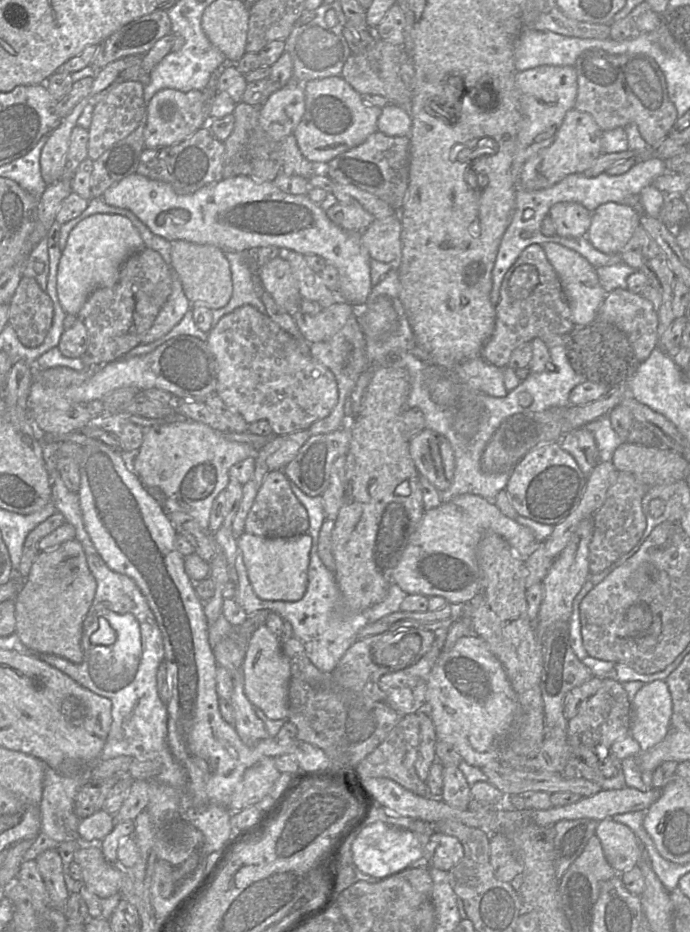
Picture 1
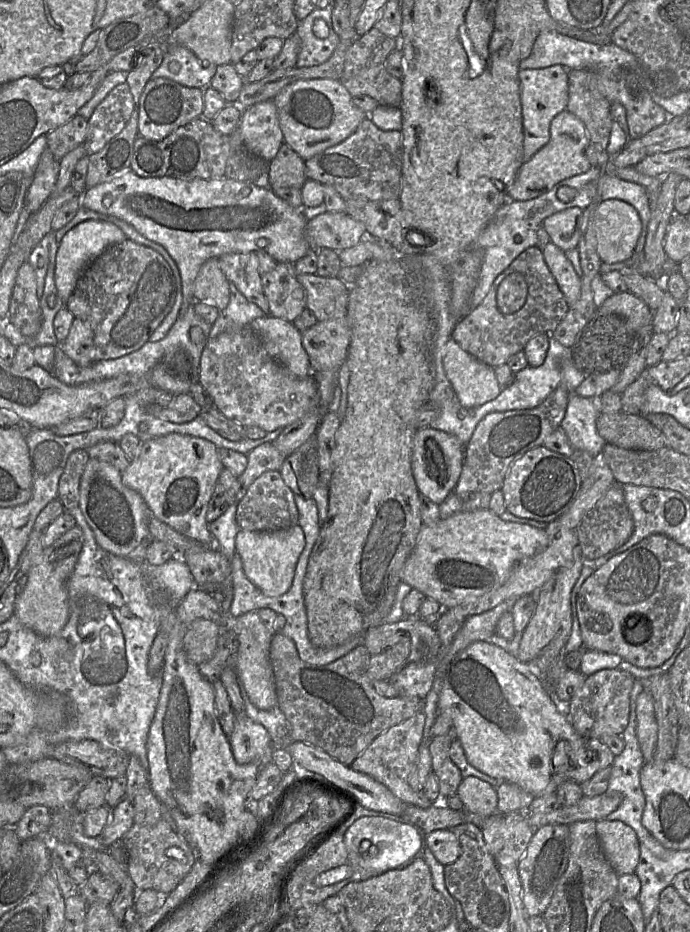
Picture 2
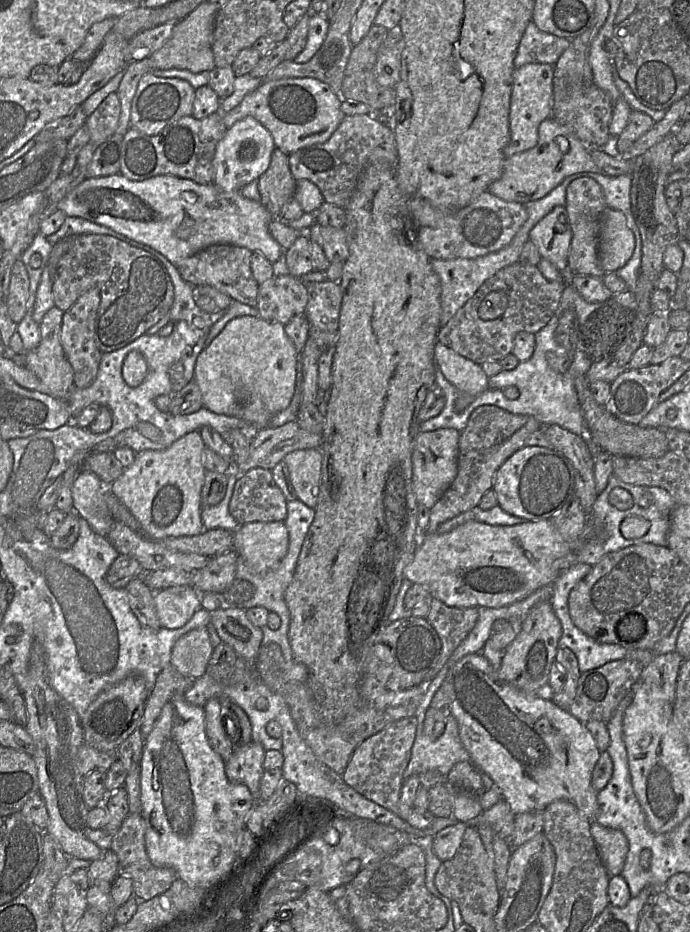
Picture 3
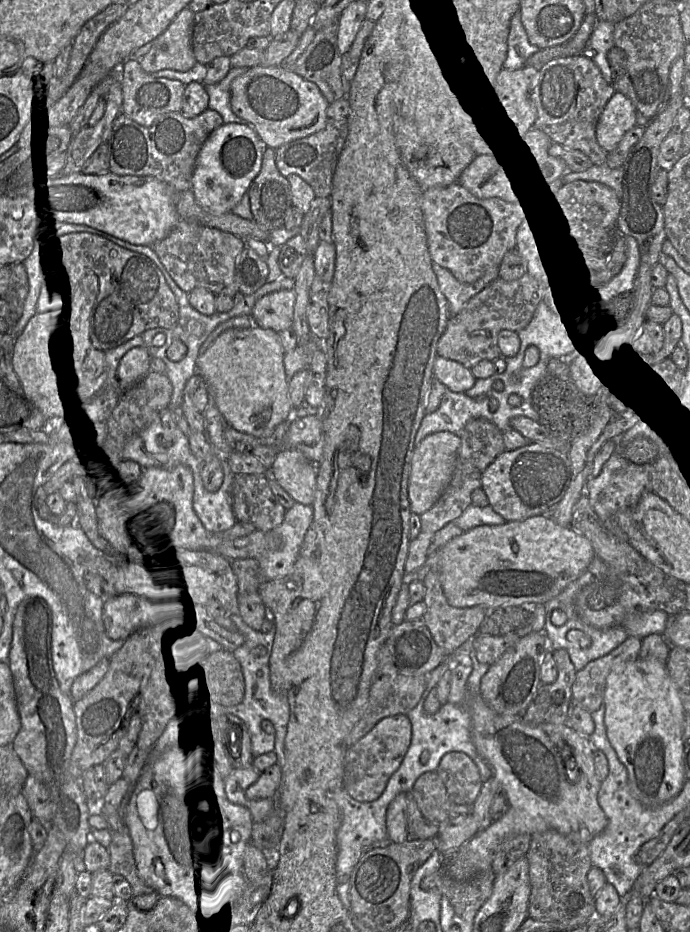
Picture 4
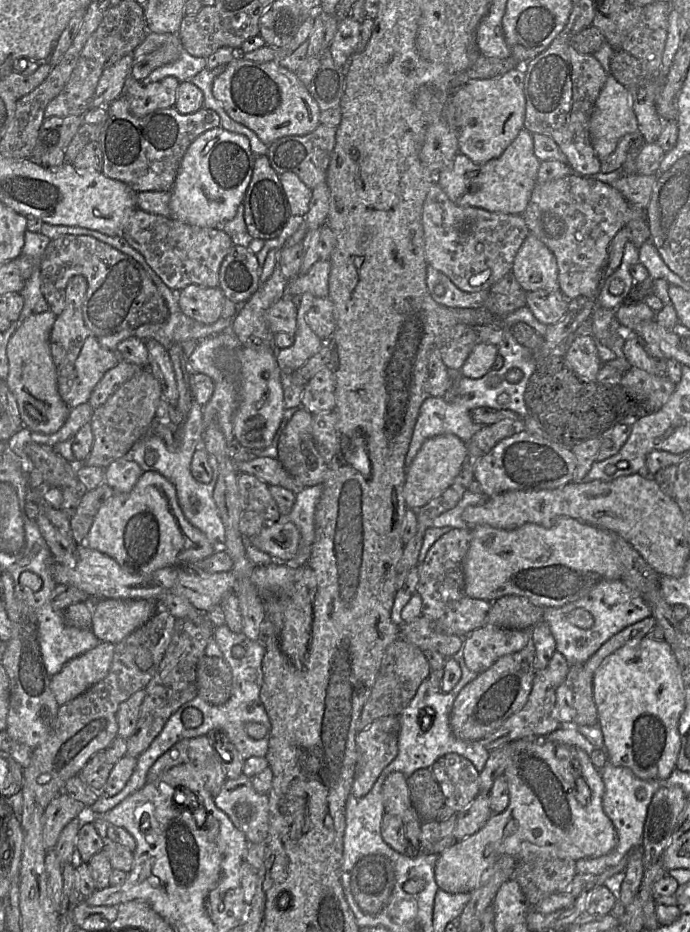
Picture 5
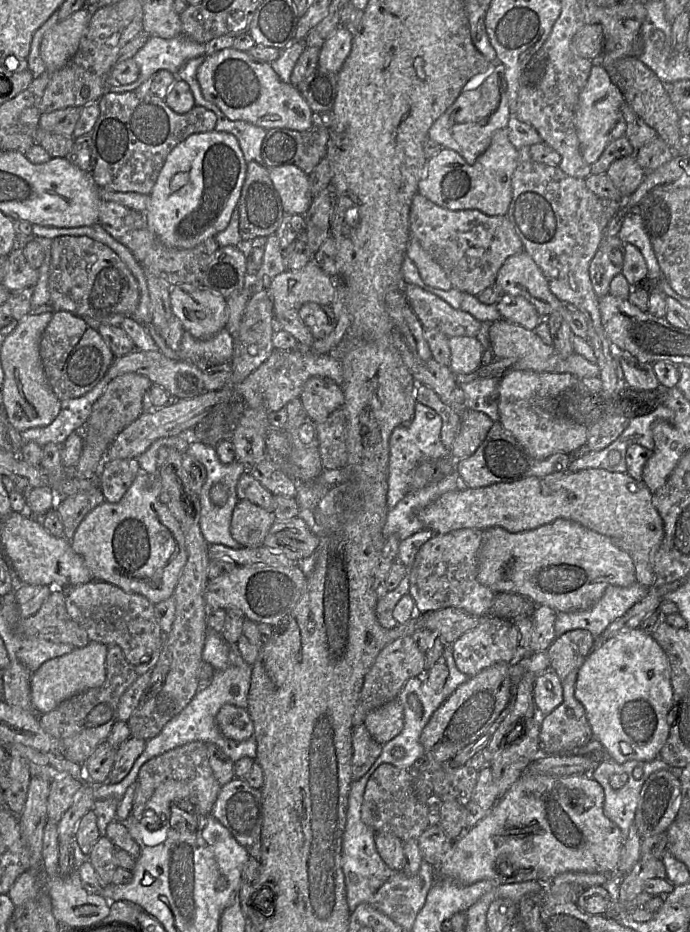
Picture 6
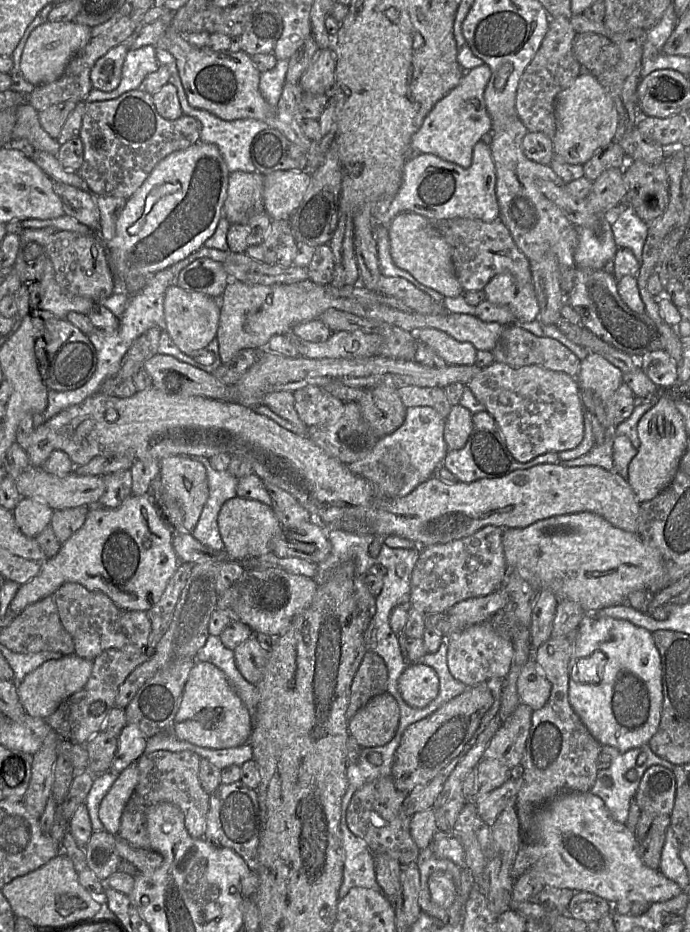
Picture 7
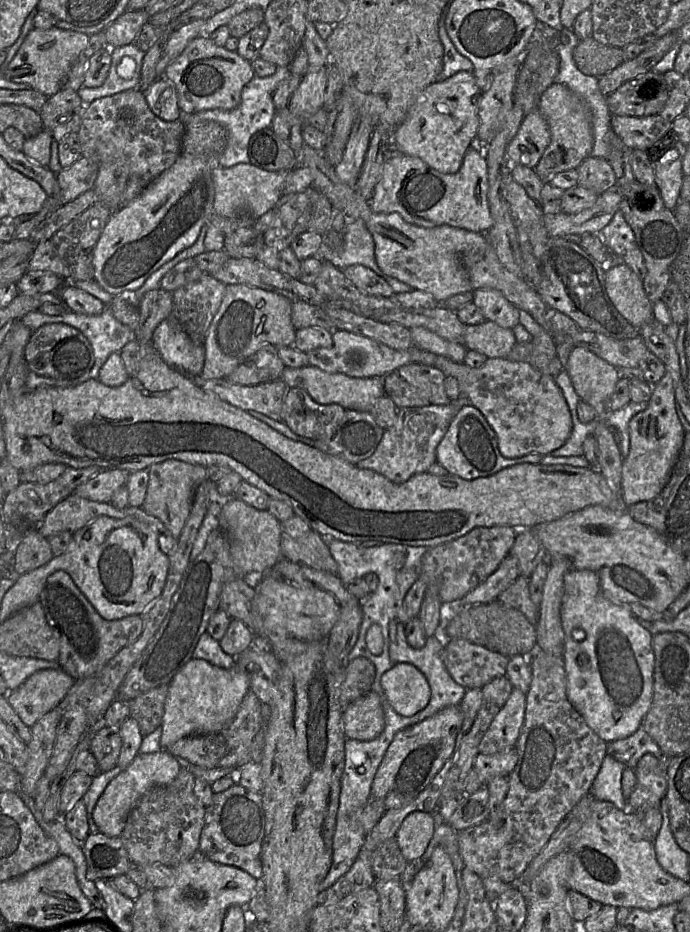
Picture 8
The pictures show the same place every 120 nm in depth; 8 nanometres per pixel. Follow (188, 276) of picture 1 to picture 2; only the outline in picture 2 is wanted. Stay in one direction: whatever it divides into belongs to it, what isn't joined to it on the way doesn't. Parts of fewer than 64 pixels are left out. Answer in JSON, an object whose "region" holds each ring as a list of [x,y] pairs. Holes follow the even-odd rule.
{"region":[[[210,258],[201,265],[194,280],[193,297],[195,301],[212,304],[219,311],[227,306],[230,283],[220,269],[217,258]]]}

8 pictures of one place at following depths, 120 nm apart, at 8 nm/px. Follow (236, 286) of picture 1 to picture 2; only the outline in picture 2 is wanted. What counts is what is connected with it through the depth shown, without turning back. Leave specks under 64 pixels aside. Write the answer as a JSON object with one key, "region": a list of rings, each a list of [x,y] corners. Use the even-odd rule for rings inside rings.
{"region":[[[230,284],[229,302],[224,309],[219,311],[217,319],[211,326],[209,339],[226,331],[248,327],[252,320],[264,316],[259,306],[249,302],[233,284]]]}

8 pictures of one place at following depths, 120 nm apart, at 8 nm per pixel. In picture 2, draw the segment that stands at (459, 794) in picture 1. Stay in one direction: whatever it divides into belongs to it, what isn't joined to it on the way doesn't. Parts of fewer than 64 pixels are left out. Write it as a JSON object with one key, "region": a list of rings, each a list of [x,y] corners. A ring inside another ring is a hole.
{"region":[[[430,729],[429,750],[432,760],[432,773],[439,782],[439,791],[442,798],[456,795],[457,789],[463,780],[460,769],[449,756],[450,736],[431,736]]]}

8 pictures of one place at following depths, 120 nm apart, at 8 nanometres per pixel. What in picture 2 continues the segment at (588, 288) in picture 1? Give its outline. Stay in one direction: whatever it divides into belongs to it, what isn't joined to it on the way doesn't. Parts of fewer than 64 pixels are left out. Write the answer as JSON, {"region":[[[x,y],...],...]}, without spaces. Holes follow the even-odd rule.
{"region":[[[551,241],[543,248],[543,255],[569,307],[574,305],[581,295],[581,276],[567,258],[566,252]]]}

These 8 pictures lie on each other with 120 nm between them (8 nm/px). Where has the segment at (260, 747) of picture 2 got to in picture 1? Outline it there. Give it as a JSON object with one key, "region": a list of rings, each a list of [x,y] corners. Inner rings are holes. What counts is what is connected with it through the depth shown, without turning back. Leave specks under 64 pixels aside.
{"region":[[[242,670],[233,673],[232,678],[233,694],[231,702],[234,716],[233,725],[242,742],[247,746],[253,746],[260,740],[269,738],[269,734],[263,721],[256,715],[254,706],[244,693]]]}

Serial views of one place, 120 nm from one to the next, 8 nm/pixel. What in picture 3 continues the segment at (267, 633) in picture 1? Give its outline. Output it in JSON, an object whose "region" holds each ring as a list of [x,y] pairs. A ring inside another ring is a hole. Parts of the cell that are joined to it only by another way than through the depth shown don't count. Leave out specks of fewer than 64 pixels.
{"region":[[[226,604],[211,612],[208,626],[214,628],[220,640],[230,645],[238,657],[255,668],[263,632],[251,623],[244,609]]]}

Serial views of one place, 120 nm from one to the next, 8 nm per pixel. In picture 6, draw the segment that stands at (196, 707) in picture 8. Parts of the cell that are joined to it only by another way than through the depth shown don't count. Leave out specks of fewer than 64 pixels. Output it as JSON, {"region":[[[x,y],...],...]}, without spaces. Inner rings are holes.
{"region":[[[231,704],[220,708],[216,723],[225,737],[235,741],[246,741],[254,733],[254,724],[248,710]]]}

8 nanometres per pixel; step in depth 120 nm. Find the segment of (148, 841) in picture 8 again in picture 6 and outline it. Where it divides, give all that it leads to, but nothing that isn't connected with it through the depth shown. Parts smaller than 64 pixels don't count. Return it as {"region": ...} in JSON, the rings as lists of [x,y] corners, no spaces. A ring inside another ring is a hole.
{"region":[[[199,741],[190,742],[152,758],[141,767],[136,781],[136,793],[131,813],[140,813],[155,790],[168,780],[182,781],[189,786],[190,794],[188,799],[194,805],[195,810],[201,815],[211,813],[222,787],[215,778],[209,764],[207,744]]]}

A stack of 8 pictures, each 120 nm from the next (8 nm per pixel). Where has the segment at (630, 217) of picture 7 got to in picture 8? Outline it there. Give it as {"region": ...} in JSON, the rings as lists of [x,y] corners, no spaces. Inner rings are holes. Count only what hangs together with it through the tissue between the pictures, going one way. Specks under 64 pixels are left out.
{"region":[[[618,211],[610,223],[600,230],[597,235],[609,250],[621,257],[628,250],[637,247],[634,232],[626,222],[622,211]]]}

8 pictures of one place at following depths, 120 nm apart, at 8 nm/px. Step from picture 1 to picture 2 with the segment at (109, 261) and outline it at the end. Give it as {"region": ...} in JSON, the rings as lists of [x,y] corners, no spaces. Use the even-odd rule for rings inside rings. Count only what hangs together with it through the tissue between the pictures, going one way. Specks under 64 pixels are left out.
{"region":[[[86,220],[69,230],[63,237],[56,256],[55,284],[63,307],[86,268],[108,247],[127,239],[123,231],[113,223],[99,220]]]}

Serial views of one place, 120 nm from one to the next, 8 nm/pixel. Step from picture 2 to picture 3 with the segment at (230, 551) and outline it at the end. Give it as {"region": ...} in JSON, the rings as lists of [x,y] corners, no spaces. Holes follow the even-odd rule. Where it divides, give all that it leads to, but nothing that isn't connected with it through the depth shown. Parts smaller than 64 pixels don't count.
{"region":[[[232,464],[232,469],[229,471],[227,475],[227,487],[224,498],[215,506],[201,507],[201,519],[205,530],[226,529],[236,532],[236,530],[239,528],[240,524],[229,512],[229,502],[233,493],[235,482],[236,482],[236,475],[235,475],[235,469],[233,469]]]}

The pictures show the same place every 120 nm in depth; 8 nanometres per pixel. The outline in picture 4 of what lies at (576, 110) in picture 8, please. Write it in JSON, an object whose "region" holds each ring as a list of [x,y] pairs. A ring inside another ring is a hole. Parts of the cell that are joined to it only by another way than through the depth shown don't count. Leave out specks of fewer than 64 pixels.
{"region":[[[615,91],[596,124],[596,139],[607,153],[615,149],[623,135],[637,124],[637,111],[632,101]]]}

